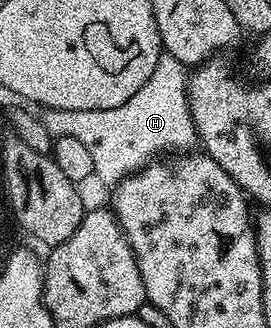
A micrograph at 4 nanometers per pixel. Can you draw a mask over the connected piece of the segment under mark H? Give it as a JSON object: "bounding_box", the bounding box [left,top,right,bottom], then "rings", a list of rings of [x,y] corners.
{"bounding_box":[40,51,197,188],"rings":[[[162,51],[147,84],[118,108],[45,110],[40,120],[52,139],[72,136],[82,141],[94,160],[96,181],[111,188],[164,155],[161,154],[164,151],[183,154],[196,145],[197,129],[190,114],[188,75],[188,69],[181,61]]]}

